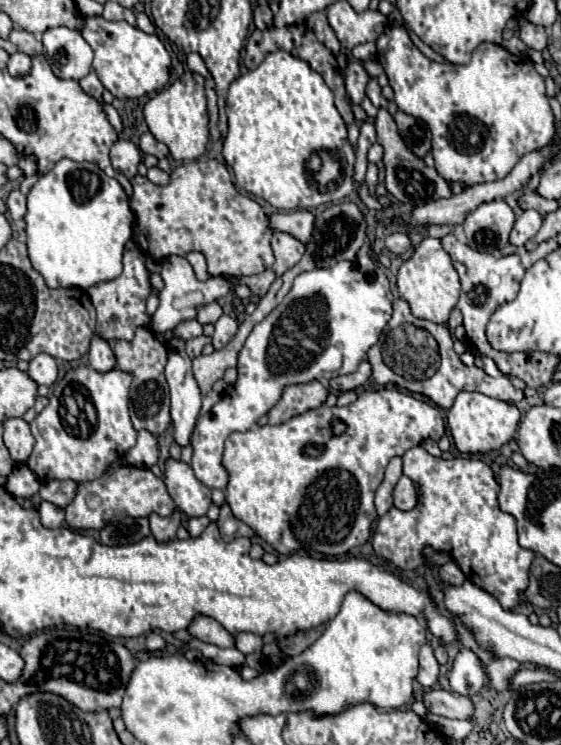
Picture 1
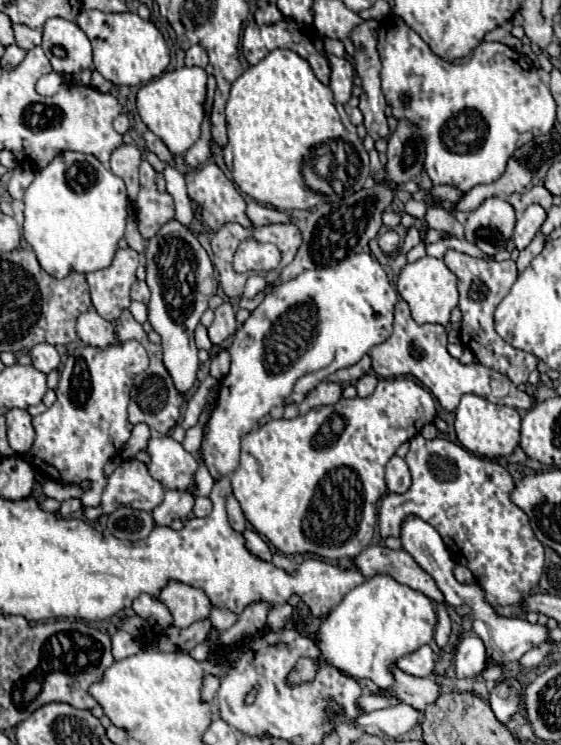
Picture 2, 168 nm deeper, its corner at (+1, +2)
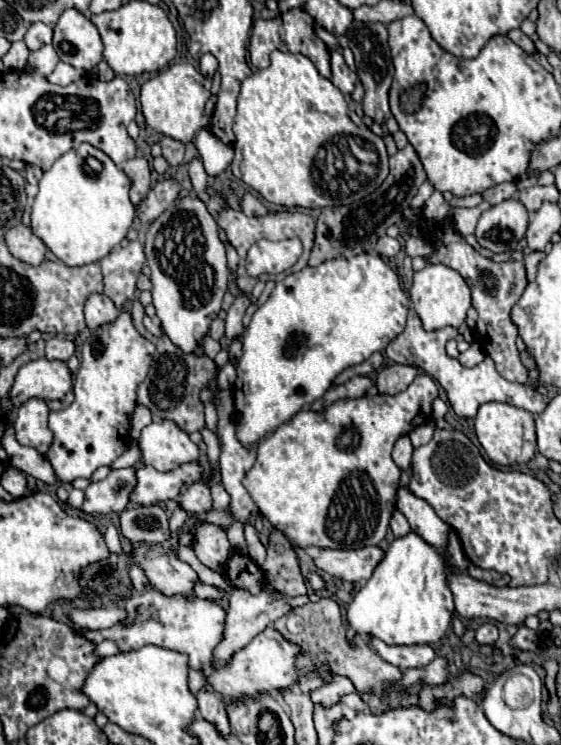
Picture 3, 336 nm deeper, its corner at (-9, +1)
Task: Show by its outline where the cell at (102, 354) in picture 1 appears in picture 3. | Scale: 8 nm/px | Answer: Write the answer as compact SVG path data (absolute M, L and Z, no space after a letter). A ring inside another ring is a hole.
M91 293L85 301L85 321L89 329L97 329L103 323L115 321L119 315L119 309L113 305L113 301L103 293Z

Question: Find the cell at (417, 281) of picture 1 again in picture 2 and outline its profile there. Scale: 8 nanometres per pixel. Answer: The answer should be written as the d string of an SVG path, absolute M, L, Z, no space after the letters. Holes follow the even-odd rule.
M423 256L415 262L407 262L397 280L397 292L409 304L411 316L417 324L449 324L449 314L457 306L457 276L447 268L441 258Z

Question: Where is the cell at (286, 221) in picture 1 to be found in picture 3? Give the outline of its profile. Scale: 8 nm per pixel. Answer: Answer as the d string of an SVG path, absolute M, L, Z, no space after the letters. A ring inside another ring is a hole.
M251 193L241 195L239 203L241 203L241 209L245 211L245 215L247 215L247 217L253 217L253 215L265 215L265 213L269 213L269 211L265 209L265 205L263 205L263 203L261 203L255 195L251 195Z

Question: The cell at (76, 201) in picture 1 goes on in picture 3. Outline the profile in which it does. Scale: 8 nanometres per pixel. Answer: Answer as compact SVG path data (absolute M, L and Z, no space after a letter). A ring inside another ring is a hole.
M79 145L77 149L71 149L67 153L63 153L49 171L43 173L41 181L39 181L39 193L35 197L33 203L33 211L31 211L31 229L33 233L49 247L49 251L63 261L69 267L79 267L79 265L87 265L93 263L101 257L105 257L113 247L117 247L135 217L135 207L129 201L129 187L131 181L129 177L117 169L117 165L111 161L111 157L107 157L101 149L95 149L93 145ZM87 157L95 157L97 161L101 161L101 171L93 171L87 165Z

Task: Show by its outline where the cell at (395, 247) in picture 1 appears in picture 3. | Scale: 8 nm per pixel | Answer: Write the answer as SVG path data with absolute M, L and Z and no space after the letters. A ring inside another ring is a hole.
M383 235L383 237L377 241L377 247L375 247L375 249L377 249L377 253L379 253L381 257L393 257L393 255L399 253L401 245L399 245L397 239Z

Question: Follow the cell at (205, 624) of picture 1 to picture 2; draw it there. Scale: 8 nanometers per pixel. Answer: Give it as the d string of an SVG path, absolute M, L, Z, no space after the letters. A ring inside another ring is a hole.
M169 582L161 592L161 602L173 614L177 628L189 628L197 620L207 620L211 616L211 602L205 592L181 582Z

